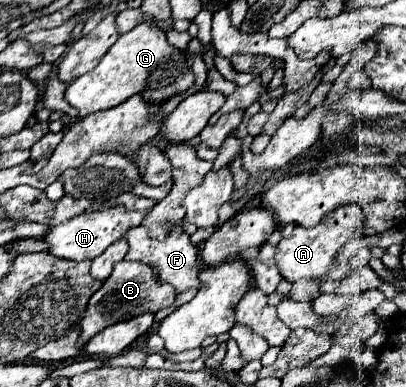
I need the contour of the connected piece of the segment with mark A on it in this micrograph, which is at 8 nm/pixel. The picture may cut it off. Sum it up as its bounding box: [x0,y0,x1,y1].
[276,205,364,283]

